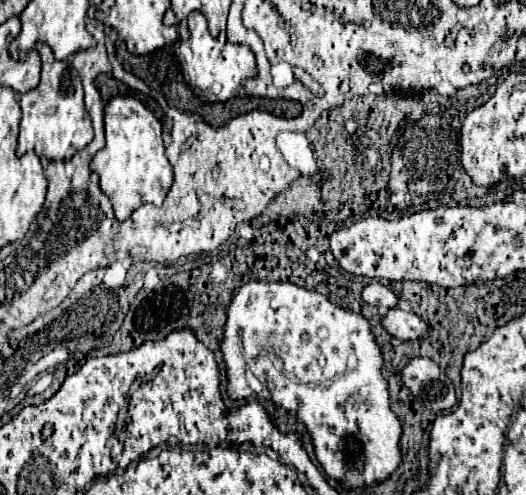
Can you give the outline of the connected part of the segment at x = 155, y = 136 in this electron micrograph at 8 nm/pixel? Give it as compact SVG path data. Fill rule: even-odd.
M113 97L105 105L107 143L91 159L91 169L101 179L101 189L109 197L115 217L125 221L145 203L161 205L173 183L173 167L165 155L159 119L135 97Z

